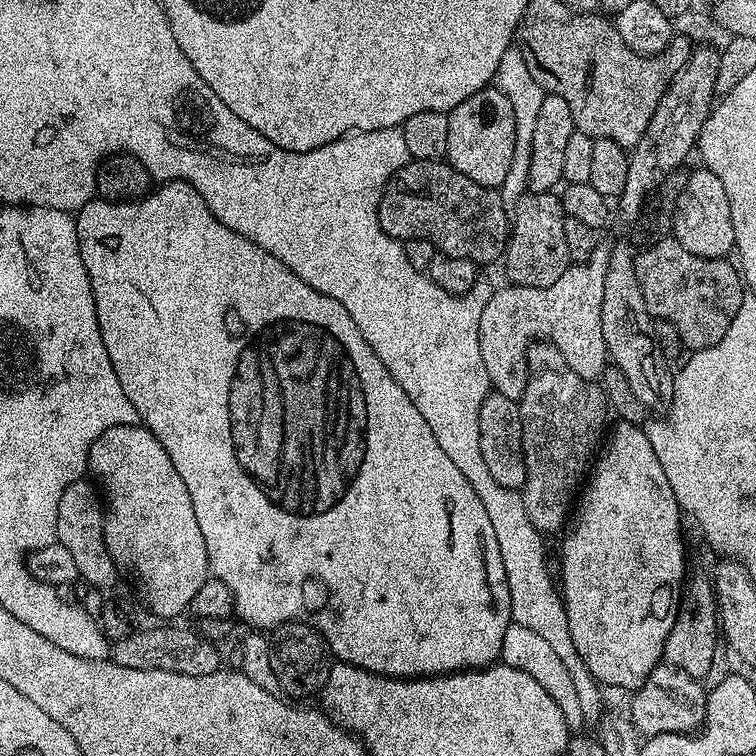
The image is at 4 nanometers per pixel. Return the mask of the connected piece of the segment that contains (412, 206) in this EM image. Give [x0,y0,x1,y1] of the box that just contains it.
[378,160,510,266]

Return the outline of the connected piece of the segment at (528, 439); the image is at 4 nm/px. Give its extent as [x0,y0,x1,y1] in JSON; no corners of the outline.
[518,342,605,530]

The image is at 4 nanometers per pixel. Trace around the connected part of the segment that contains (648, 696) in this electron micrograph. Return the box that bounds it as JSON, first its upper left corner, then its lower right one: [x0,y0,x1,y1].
[631,662,706,737]

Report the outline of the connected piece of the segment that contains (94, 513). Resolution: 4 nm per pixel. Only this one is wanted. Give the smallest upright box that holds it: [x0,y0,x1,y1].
[56,479,118,590]

